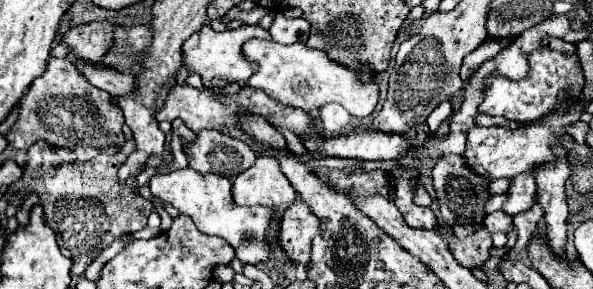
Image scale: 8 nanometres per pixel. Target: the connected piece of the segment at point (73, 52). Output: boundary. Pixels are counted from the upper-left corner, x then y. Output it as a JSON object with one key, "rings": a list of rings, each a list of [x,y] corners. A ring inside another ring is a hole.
{"rings":[[[89,22],[65,32],[61,44],[69,50],[67,58],[89,64],[99,62],[99,56],[107,52],[107,40],[111,40],[111,26],[111,22]]]}

